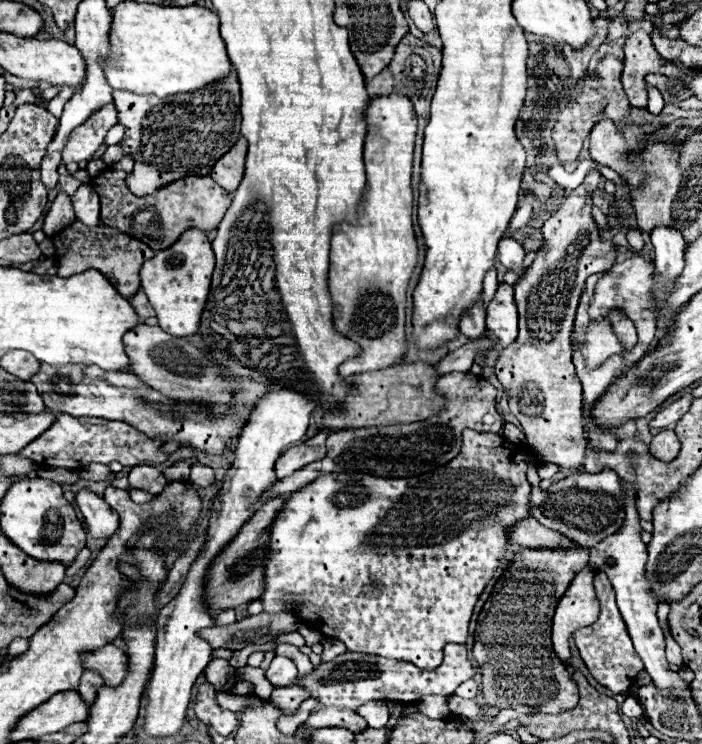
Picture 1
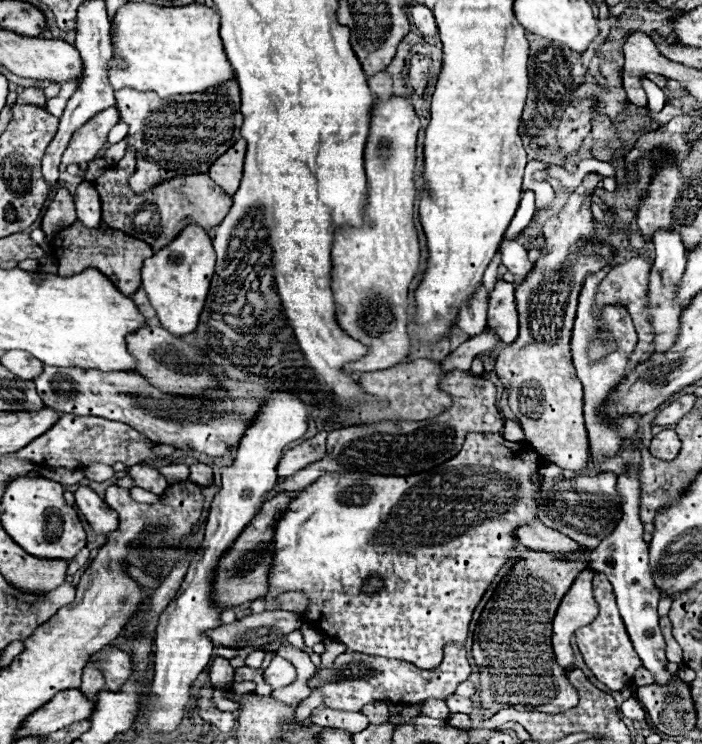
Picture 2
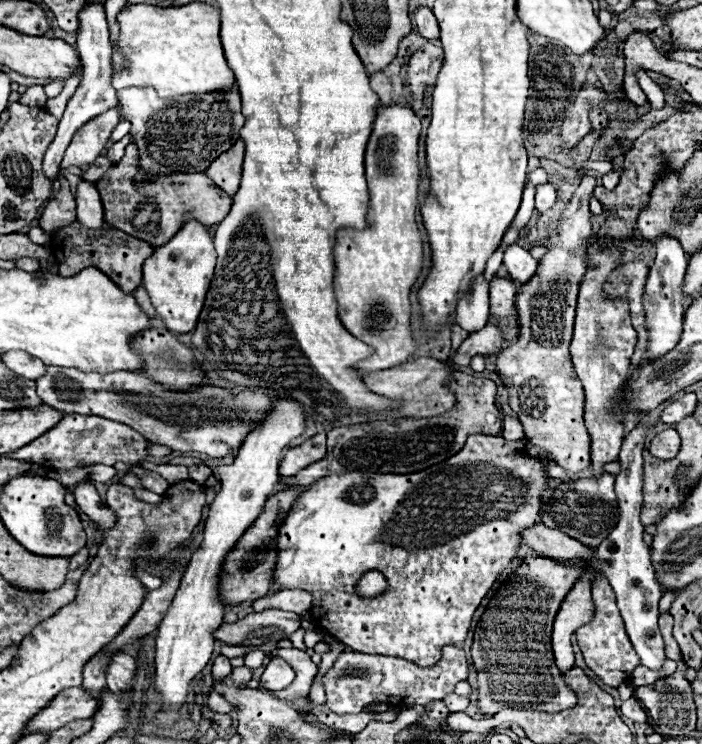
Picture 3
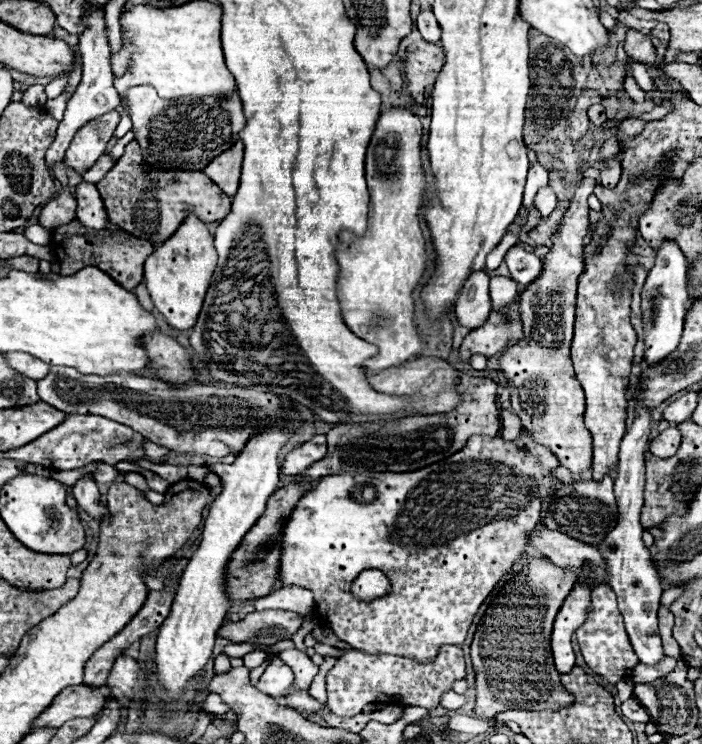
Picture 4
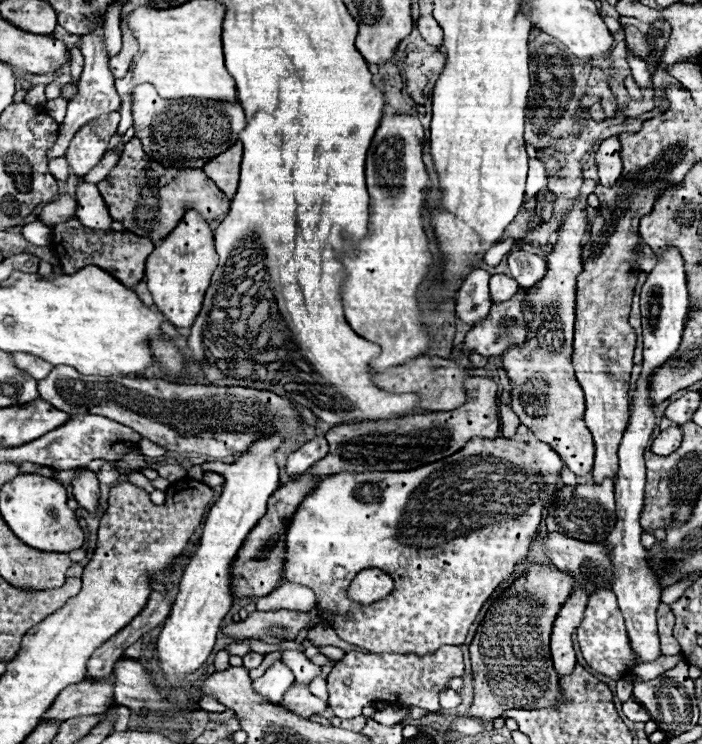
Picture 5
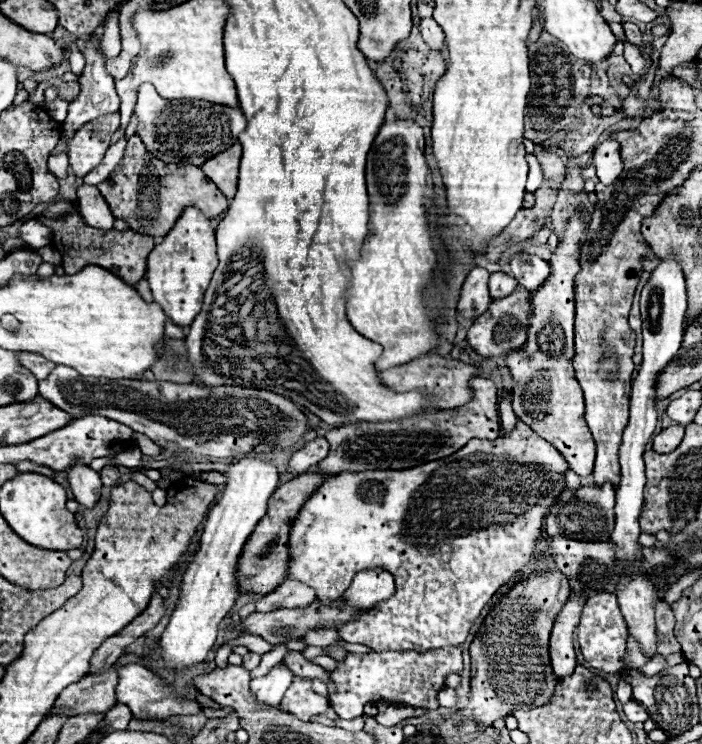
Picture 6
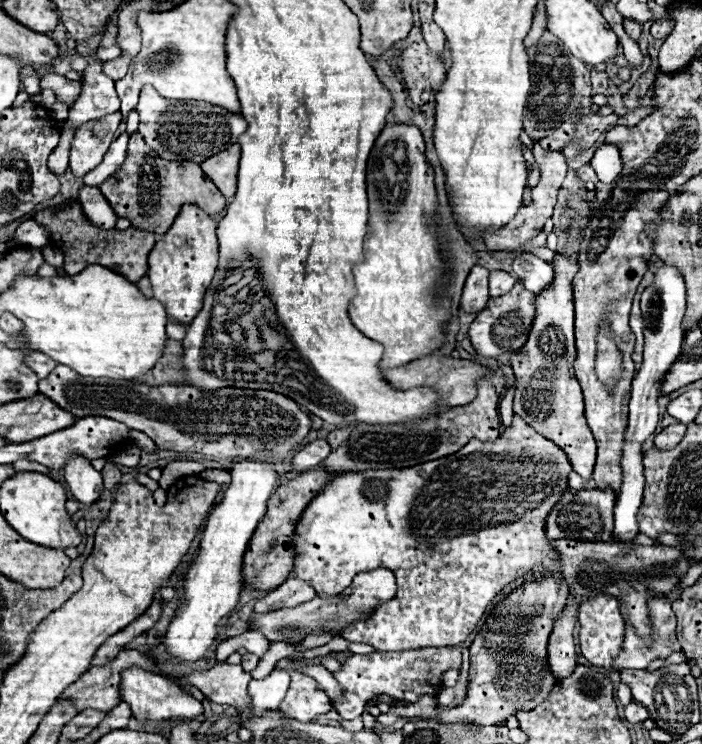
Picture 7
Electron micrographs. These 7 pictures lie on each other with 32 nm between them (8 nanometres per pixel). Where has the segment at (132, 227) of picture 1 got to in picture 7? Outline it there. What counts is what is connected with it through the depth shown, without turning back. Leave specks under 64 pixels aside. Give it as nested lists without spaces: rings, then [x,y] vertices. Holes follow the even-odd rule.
[[[140,134],[130,136],[124,164],[98,188],[104,194],[104,198],[110,202],[118,218],[128,218],[134,228],[154,232],[158,236],[168,232],[170,224],[176,220],[184,204],[194,204],[210,216],[216,216],[226,208],[224,196],[212,184],[212,180],[204,176],[198,164],[194,162],[178,164],[178,162],[168,162],[168,160],[158,158],[154,150],[144,144],[144,138]],[[156,188],[160,194],[158,204],[156,204]]]

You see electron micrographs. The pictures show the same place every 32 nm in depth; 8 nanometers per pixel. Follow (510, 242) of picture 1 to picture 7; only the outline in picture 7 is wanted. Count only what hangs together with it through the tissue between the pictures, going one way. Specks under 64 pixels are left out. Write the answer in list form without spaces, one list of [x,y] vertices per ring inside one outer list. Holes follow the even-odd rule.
[[[526,252],[514,256],[512,272],[534,294],[542,292],[554,278],[554,270],[548,262],[540,260],[534,254],[526,254]]]

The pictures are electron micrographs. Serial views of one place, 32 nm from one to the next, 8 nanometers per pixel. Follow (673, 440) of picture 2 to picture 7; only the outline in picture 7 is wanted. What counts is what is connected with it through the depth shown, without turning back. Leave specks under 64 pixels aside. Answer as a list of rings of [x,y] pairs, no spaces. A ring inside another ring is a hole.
[[[672,424],[672,426],[664,428],[660,434],[656,434],[654,448],[658,448],[658,450],[674,448],[684,438],[684,432],[686,432],[686,424]]]

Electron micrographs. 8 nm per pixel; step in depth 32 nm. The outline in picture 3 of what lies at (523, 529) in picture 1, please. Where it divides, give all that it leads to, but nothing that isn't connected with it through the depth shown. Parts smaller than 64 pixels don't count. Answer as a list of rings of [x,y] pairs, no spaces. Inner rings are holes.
[[[540,520],[532,528],[524,528],[522,540],[526,546],[534,548],[540,554],[550,556],[552,560],[560,564],[584,564],[584,572],[592,572],[592,578],[596,574],[602,574],[600,570],[592,568],[594,562],[594,550],[580,544],[578,540],[572,540],[570,536],[564,536],[564,532],[546,528],[540,524]]]

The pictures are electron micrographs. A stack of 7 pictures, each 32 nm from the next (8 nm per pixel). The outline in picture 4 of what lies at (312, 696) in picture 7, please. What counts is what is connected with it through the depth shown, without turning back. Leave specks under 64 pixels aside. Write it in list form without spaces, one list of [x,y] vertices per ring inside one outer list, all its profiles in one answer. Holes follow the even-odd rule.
[[[294,692],[290,696],[286,696],[286,704],[298,712],[302,712],[302,716],[310,716],[318,710],[322,710],[322,704],[318,700],[314,700],[308,692]]]

